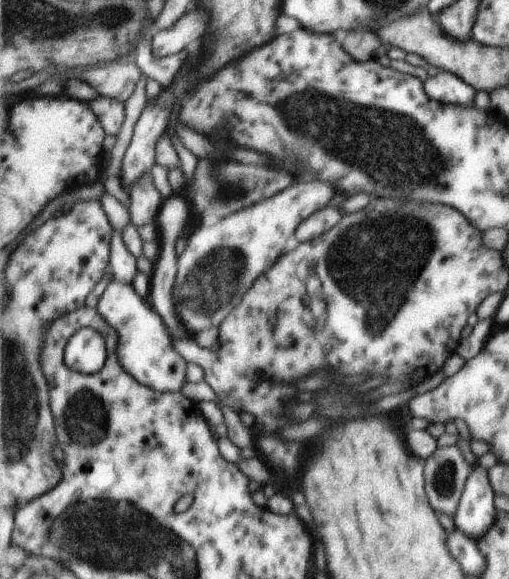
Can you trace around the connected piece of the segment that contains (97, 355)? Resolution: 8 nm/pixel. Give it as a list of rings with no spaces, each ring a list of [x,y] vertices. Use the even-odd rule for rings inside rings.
[[[80,328],[65,349],[65,362],[70,369],[85,374],[98,373],[110,352],[104,335],[93,328]]]

